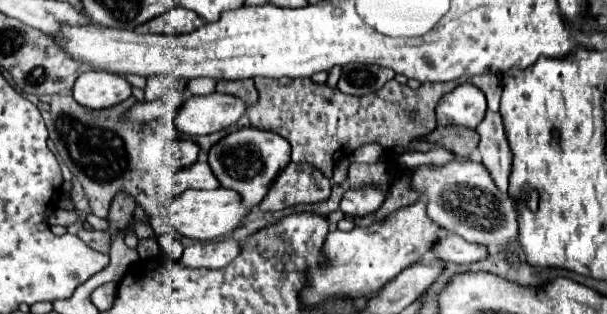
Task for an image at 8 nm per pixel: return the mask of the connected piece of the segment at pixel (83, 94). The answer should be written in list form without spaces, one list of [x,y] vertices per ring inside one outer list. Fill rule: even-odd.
[[[99,70],[81,74],[73,86],[73,98],[79,104],[95,110],[115,106],[127,100],[129,94],[131,94],[131,86],[123,76],[115,76],[111,72],[99,72]]]

